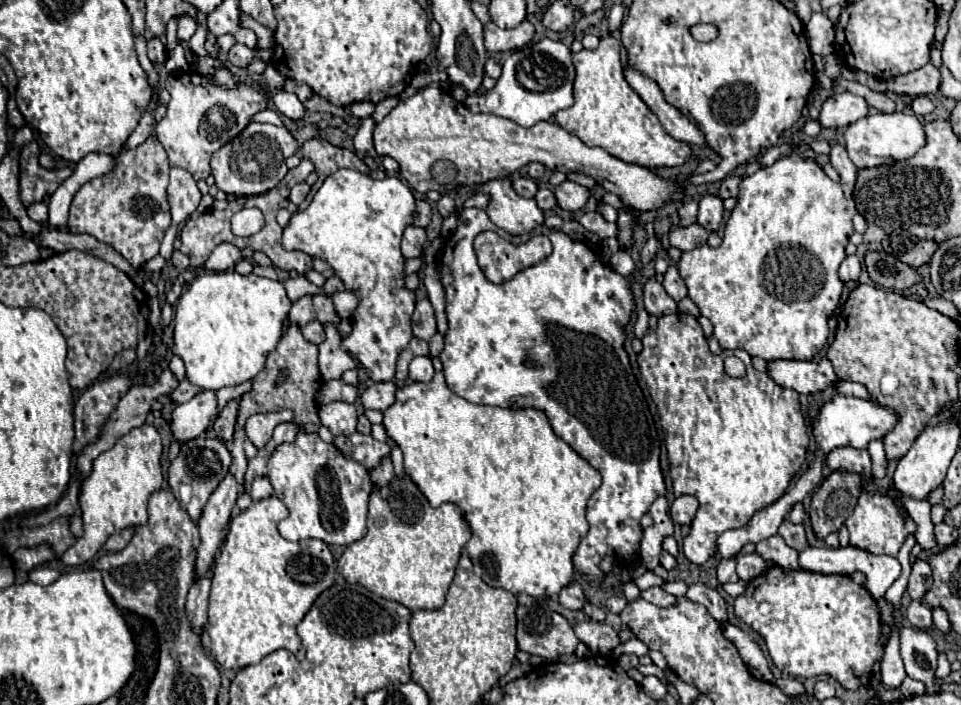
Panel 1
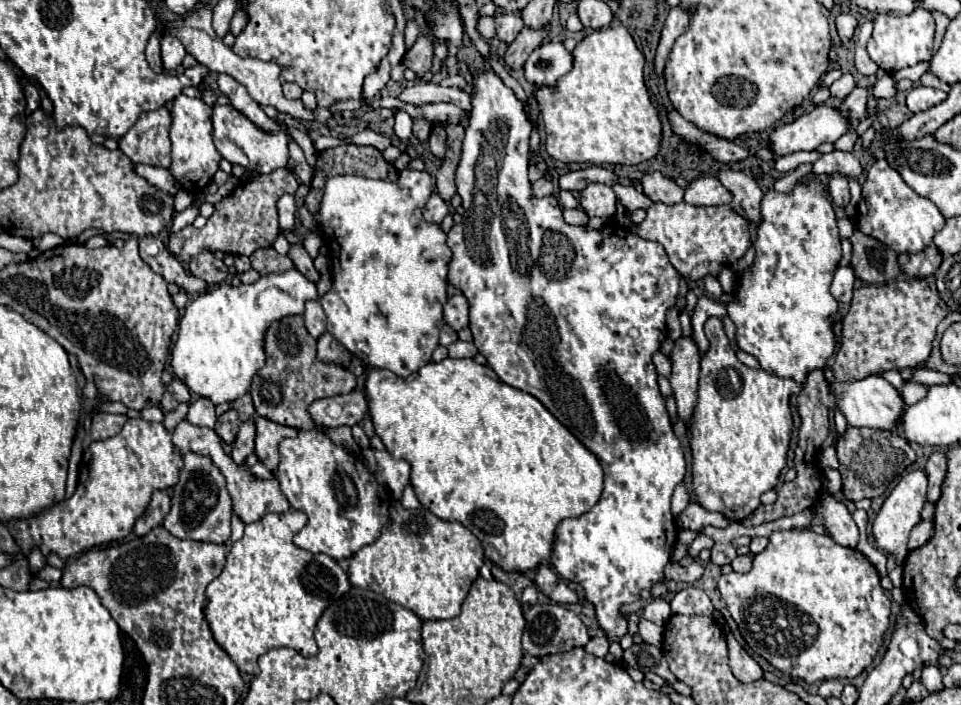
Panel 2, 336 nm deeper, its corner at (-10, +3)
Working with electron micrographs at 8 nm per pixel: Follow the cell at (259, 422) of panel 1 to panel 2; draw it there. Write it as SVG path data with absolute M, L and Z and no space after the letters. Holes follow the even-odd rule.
M254 417L256 423L256 457L262 461L270 471L276 471L278 467L278 445L286 437L296 437L298 431L286 425L276 425L274 421L268 421L264 417Z

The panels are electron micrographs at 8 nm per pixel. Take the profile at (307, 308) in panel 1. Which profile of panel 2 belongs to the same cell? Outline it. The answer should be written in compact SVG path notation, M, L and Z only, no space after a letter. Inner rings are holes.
M308 301L306 311L304 311L304 323L308 333L318 339L326 331L326 315L322 311L322 305L318 301Z

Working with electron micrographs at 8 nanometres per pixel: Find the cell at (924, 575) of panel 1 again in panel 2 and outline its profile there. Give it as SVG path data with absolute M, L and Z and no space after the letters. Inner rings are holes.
M922 519L922 521L910 531L908 549L918 549L918 547L924 545L930 537L932 537L932 521L924 521L924 519Z

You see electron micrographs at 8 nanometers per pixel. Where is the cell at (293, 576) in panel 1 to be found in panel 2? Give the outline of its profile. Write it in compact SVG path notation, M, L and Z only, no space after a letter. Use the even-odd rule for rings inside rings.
M290 509L288 513L268 513L260 521L246 525L244 537L232 543L222 573L206 587L206 623L214 641L230 655L240 673L258 675L258 657L270 649L290 647L304 657L314 657L318 653L314 627L322 611L332 599L342 597L350 589L348 575L332 557L308 553L292 543L292 537L306 525L306 521L308 519L302 511Z

